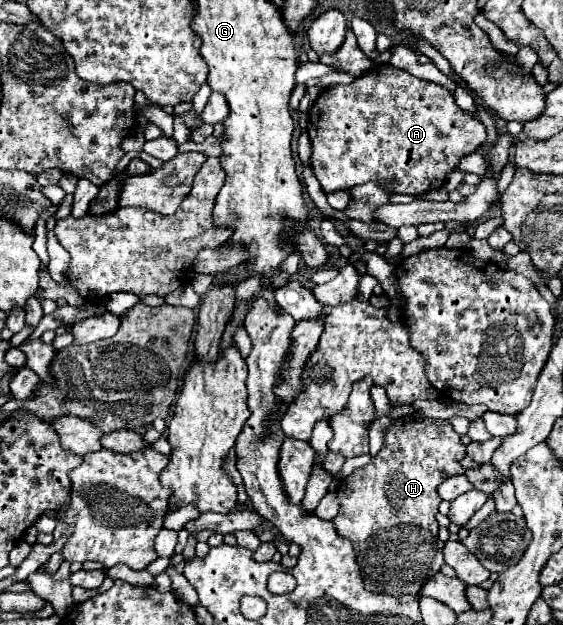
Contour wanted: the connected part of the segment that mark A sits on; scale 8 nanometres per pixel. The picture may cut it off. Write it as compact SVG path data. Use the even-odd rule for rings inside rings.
M377 65L363 77L357 77L351 85L325 87L309 109L307 133L313 147L311 169L321 183L323 193L335 193L367 181L379 181L381 185L387 185L391 193L421 195L443 187L447 173L457 169L459 161L477 151L487 139L485 125L463 113L445 87L417 79L391 65Z

